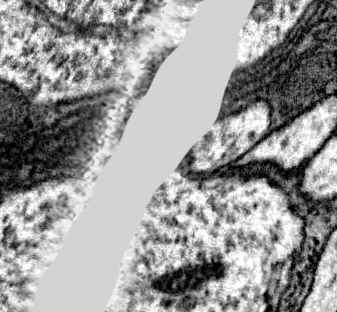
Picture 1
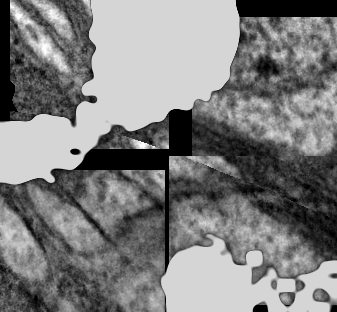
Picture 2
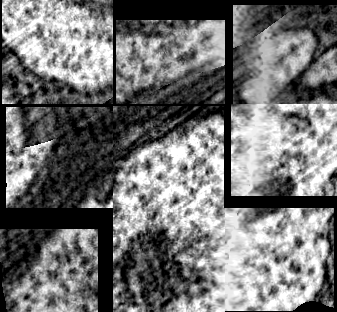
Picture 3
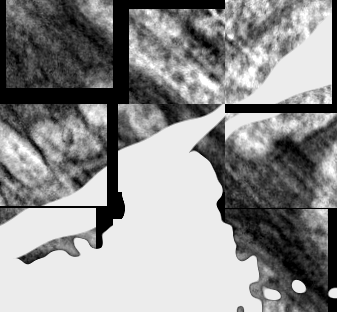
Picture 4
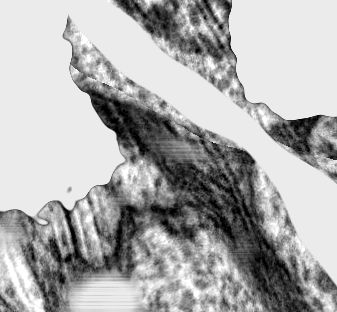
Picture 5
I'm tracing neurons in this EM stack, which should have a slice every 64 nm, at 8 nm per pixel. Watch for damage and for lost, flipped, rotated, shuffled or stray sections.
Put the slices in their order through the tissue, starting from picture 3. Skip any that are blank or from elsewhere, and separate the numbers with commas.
3, 1, 4, 2, 5

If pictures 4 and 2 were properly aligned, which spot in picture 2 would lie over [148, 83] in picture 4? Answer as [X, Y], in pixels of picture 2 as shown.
[207, 119]

